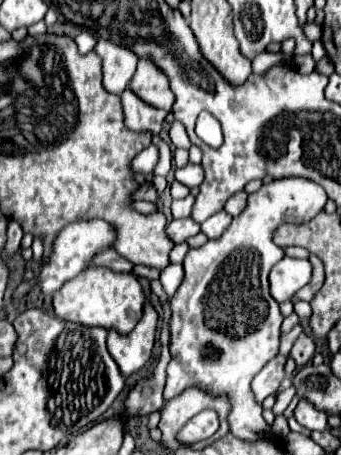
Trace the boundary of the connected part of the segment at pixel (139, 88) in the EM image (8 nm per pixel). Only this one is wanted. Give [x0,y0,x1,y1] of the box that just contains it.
[129,56,173,110]

